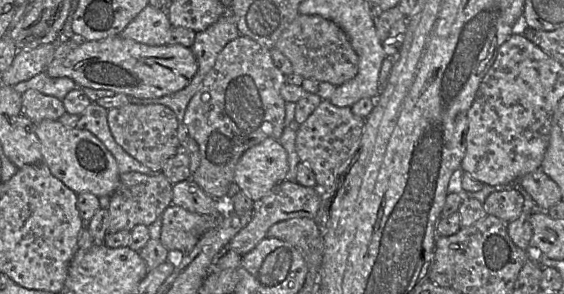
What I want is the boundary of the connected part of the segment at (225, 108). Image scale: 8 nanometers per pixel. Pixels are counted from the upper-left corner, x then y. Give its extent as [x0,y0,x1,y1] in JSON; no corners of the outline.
[183,37,286,199]

